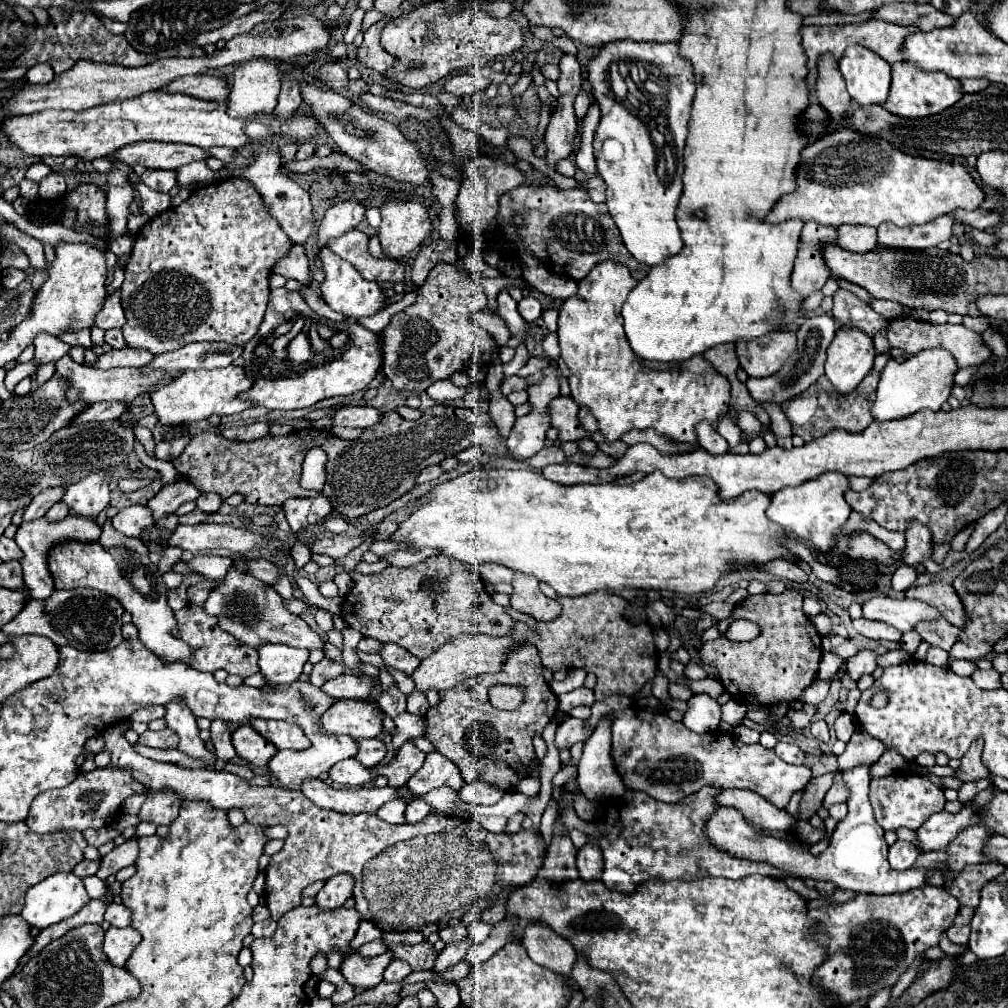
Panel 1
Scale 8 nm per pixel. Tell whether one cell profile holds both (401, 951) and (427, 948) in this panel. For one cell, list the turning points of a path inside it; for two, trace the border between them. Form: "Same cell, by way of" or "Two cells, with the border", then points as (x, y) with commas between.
Same cell, by way of (414, 954)

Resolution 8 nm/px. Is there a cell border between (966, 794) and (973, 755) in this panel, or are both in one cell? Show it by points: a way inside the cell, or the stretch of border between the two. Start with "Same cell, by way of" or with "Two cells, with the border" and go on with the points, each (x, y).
Two cells, with the border (963, 783), (978, 781), (987, 778)

